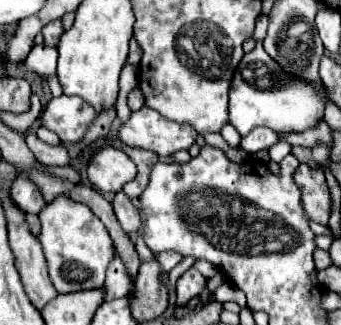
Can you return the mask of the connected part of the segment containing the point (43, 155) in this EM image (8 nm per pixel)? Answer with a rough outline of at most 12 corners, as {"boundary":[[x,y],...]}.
{"boundary":[[27,134],[27,146],[39,162],[49,166],[71,164],[63,146],[49,146]]}

